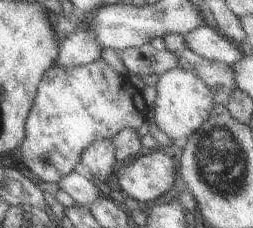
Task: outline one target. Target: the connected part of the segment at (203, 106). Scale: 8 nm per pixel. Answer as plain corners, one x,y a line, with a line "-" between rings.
171,68
159,75
155,88
157,88
157,96
150,112
155,119
156,126
171,140
189,138
197,132
209,118
215,104
213,93
207,88
205,82
184,68

